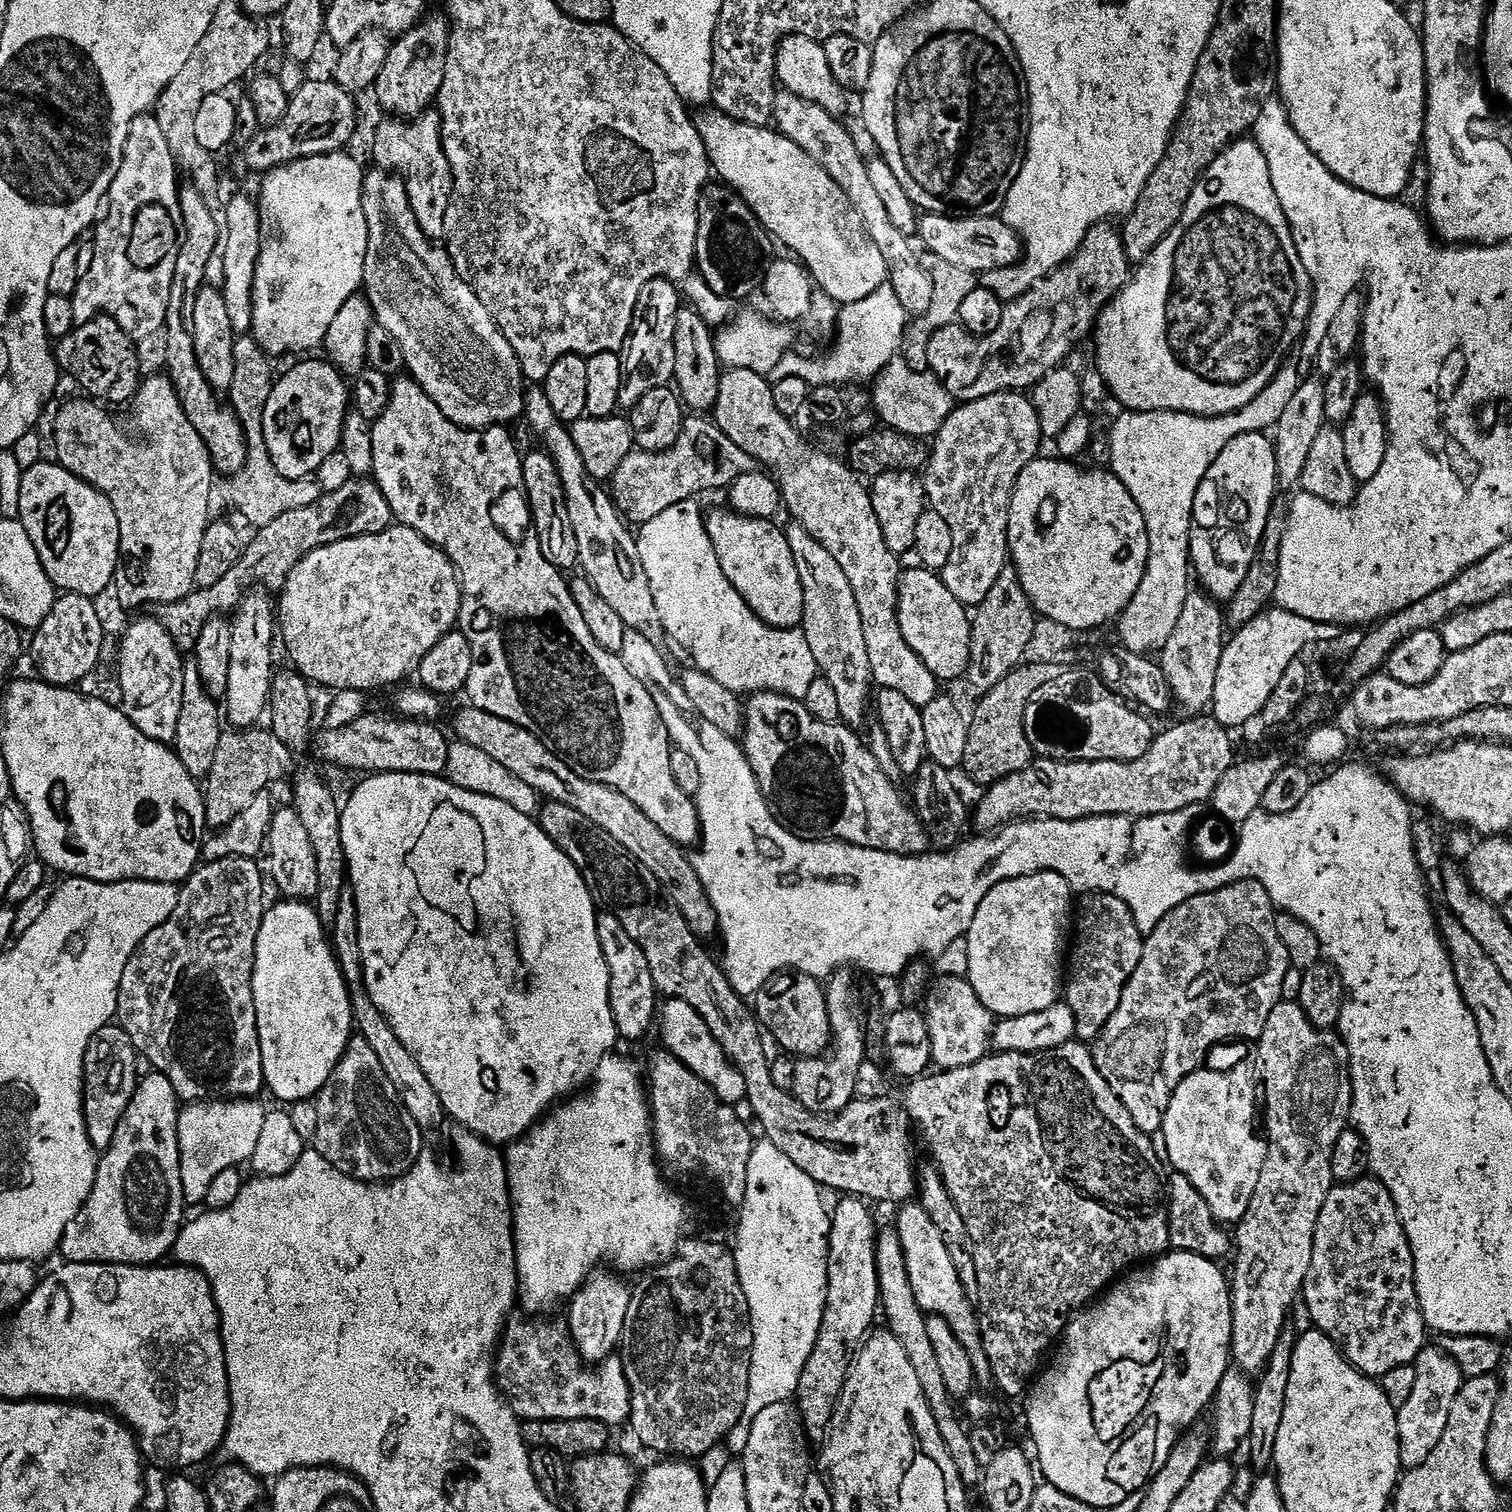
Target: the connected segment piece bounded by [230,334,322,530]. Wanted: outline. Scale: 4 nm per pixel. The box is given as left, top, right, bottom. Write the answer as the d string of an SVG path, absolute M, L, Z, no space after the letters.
M237 335L234 342L234 382L230 389L232 395L230 407L244 427L244 438L248 442L248 457L230 484L232 484L232 500L237 510L256 530L265 528L274 518L292 509L312 505L322 494L320 484L313 475L294 480L287 479L275 469L274 462L271 461L266 438L263 436L263 411L266 410L266 402L270 398L274 383L272 364L268 360L271 360L269 353L261 348L255 336Z

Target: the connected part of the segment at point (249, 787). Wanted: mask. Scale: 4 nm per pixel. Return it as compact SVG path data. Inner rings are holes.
M226 730L221 733L214 754L214 765L204 782L205 821L211 827L228 825L236 815L250 806L256 795L265 789L265 782L272 772L272 764L281 758L283 748L283 744L270 730L260 733L256 733L256 730L250 733Z

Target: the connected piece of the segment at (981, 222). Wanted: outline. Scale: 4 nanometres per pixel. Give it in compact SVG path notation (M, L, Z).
M924 214L918 220L918 237L938 258L977 274L1011 268L1021 259L1022 241L999 215Z

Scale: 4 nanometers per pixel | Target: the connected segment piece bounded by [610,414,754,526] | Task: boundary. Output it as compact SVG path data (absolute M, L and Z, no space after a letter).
M700 414L689 415L685 419L684 427L680 430L680 436L665 452L634 450L626 458L622 458L618 470L610 481L610 493L620 512L633 525L639 526L650 522L650 518L662 514L662 510L670 510L670 506L678 502L699 497L699 492L704 492L707 488L727 489L742 474L753 471L752 456L746 454L742 446L730 442L730 438L726 438L724 431L715 422L704 419L708 418Z

